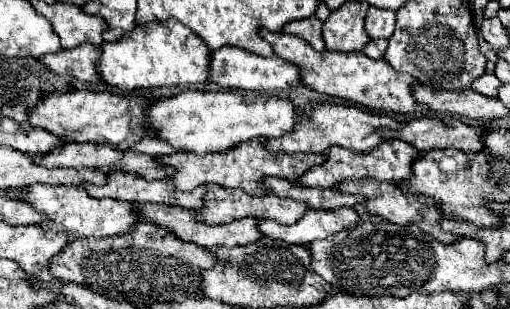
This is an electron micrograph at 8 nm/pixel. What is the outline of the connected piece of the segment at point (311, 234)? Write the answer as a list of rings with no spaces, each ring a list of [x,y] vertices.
[[[353,208],[337,210],[307,210],[307,214],[293,226],[277,224],[275,220],[261,220],[261,232],[269,238],[283,240],[287,244],[309,246],[315,240],[323,240],[341,230],[355,228],[359,224],[359,214]]]

